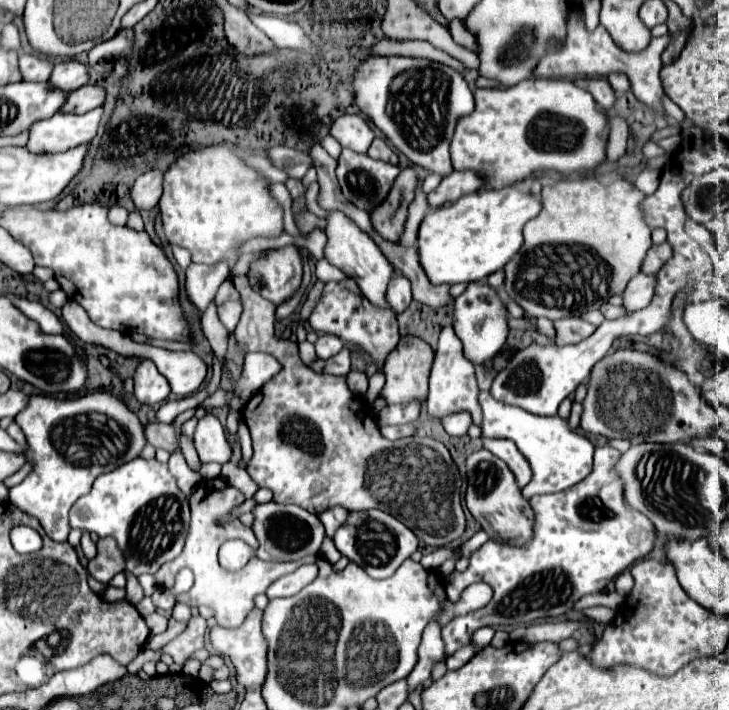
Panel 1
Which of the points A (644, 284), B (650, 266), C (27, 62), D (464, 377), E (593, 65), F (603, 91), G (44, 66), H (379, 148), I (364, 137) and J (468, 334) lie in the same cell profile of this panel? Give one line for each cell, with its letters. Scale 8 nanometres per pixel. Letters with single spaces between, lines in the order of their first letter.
A
B
C G
D
E
F
H
I
J

